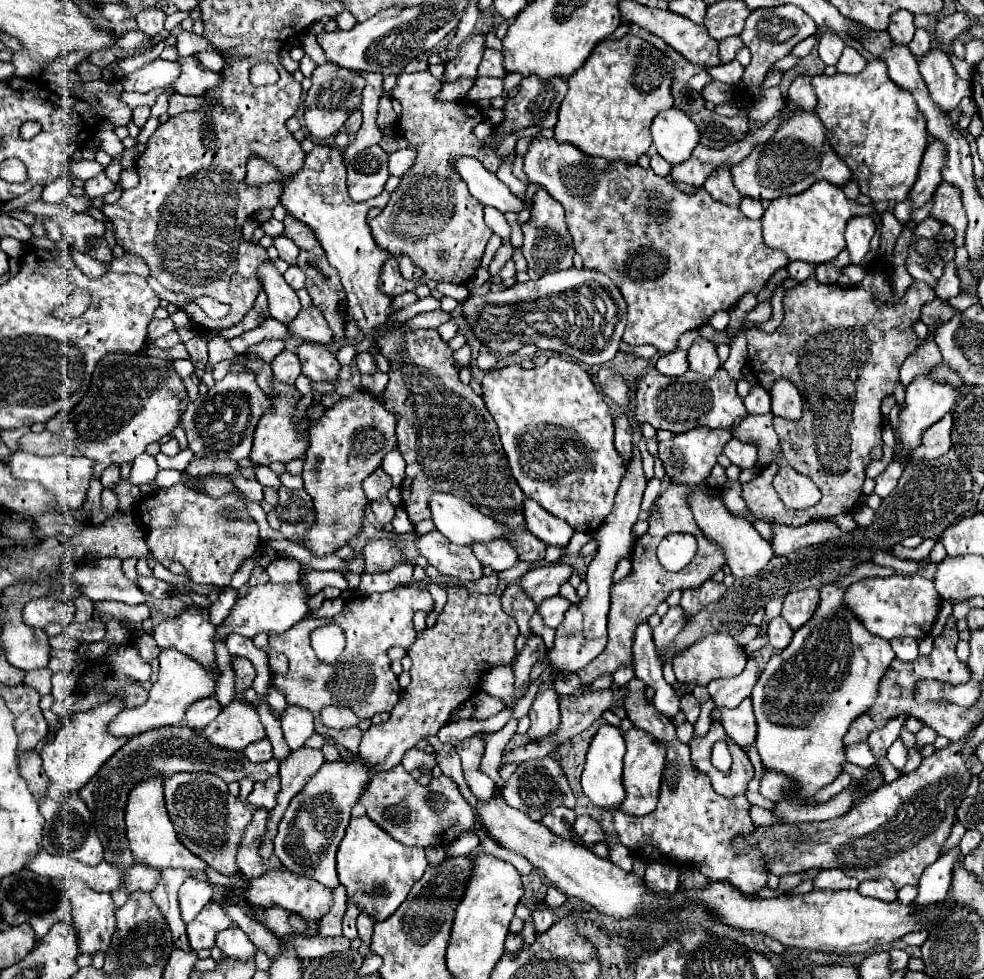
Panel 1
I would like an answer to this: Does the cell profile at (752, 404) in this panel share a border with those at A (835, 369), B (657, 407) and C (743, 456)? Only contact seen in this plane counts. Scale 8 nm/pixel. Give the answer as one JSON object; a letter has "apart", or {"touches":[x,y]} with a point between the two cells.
{"A":{"touches":[754,375]},"B":{"touches":[745,407]},"C":"apart"}

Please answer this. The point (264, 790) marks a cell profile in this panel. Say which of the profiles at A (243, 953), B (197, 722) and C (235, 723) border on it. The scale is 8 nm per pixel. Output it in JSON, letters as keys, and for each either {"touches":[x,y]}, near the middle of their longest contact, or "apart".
{"A":"apart","B":"apart","C":"apart"}

